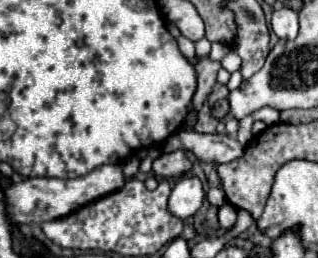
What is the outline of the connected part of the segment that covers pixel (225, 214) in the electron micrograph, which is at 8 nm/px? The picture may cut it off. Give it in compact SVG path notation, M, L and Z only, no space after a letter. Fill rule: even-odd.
M225 203L221 209L219 209L219 223L223 229L231 229L235 225L235 219L237 219L237 211L231 203Z

